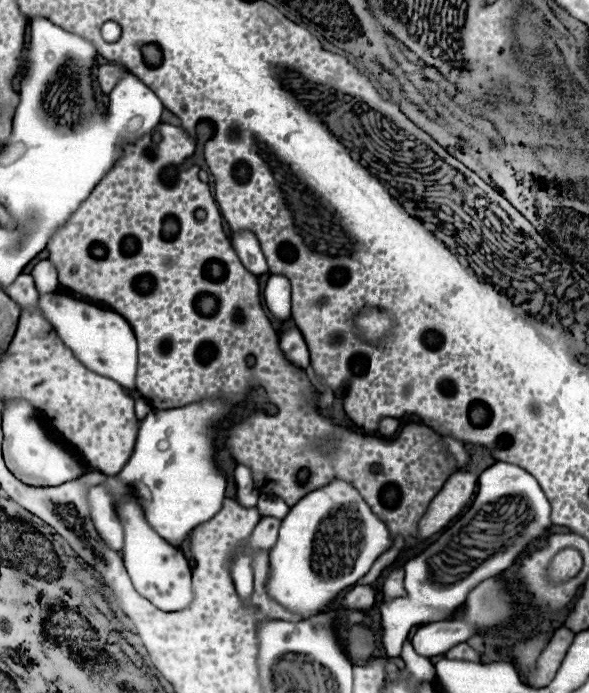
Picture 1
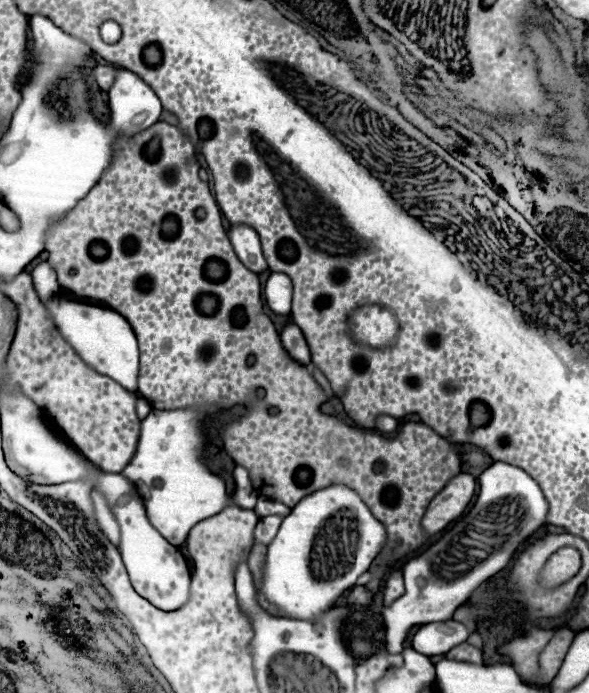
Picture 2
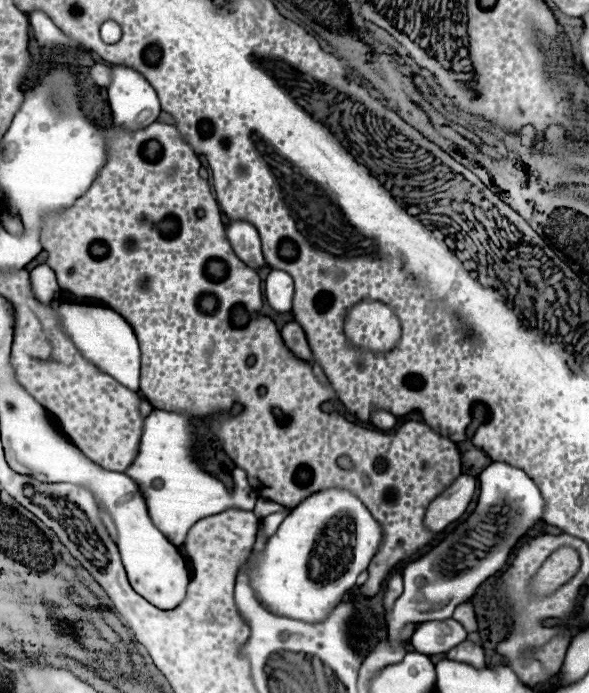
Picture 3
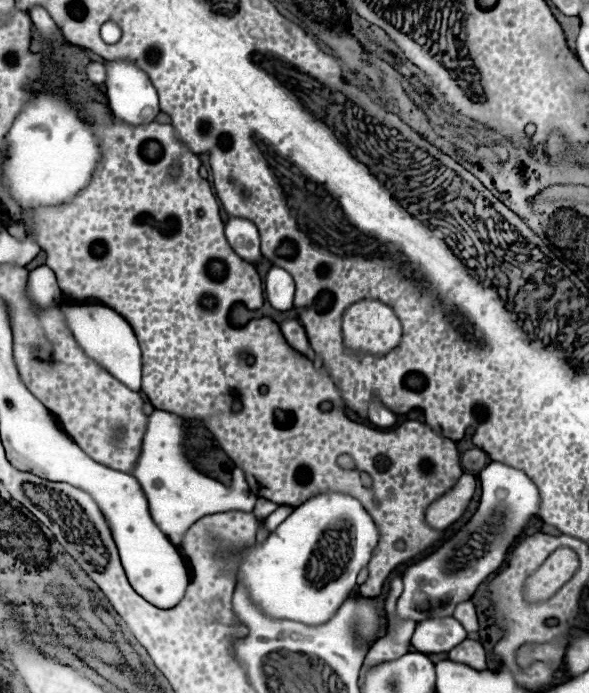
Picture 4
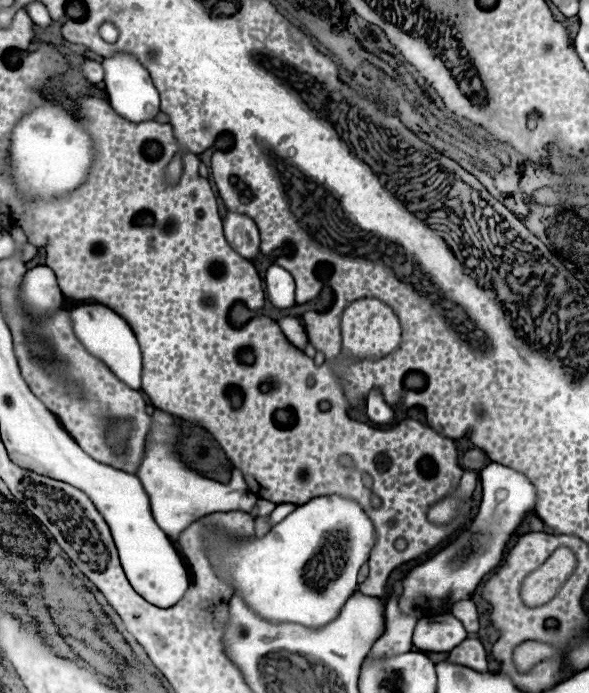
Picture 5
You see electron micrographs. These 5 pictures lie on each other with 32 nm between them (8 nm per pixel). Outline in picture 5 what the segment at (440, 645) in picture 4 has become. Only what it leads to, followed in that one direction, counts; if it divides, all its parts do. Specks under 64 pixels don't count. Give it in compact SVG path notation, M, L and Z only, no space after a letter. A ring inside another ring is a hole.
M452 614L424 617L418 620L412 644L422 652L450 652L466 638L466 630Z

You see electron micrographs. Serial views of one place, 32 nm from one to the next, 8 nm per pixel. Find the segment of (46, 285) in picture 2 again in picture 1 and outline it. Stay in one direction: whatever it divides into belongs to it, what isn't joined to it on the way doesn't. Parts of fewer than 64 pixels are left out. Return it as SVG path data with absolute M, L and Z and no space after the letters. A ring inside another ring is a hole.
M42 260L34 266L34 282L36 282L36 288L40 294L46 294L50 290L56 290L58 288L58 280L56 280L56 270L52 266L50 270L50 260Z

